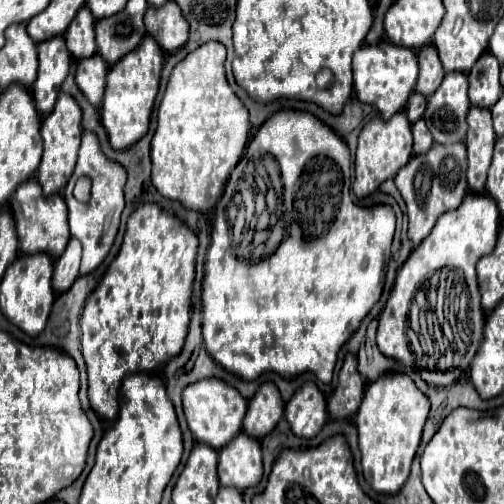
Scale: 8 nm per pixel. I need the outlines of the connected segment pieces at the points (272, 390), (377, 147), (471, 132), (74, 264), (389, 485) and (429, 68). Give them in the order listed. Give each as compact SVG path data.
M264 382L254 394L254 398L250 398L248 402L242 432L252 434L252 438L262 438L276 426L282 414L284 414L284 402L278 388L274 386L274 382Z
M398 112L390 120L382 120L380 116L372 118L358 136L358 150L356 150L356 180L354 180L354 194L368 196L380 188L380 184L394 176L412 156L412 124L406 118L406 112Z
M472 106L468 112L468 184L472 192L484 192L486 172L490 168L496 134L492 128L492 114L488 108Z
M70 238L66 250L64 250L62 256L58 256L56 262L54 262L52 286L54 286L56 292L68 290L68 286L72 286L72 282L76 280L76 276L78 276L78 266L80 266L80 254L82 254L80 240Z
M388 372L366 386L366 394L354 422L362 452L362 472L376 492L396 494L402 488L410 474L410 464L418 450L428 414L430 402L426 394L416 390L414 382L406 374Z
M432 44L422 46L418 50L418 68L420 68L420 72L418 72L416 92L424 94L424 96L432 96L444 78L442 62Z

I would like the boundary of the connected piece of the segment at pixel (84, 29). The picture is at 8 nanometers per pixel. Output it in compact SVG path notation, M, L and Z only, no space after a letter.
M88 6L78 10L76 18L68 26L64 40L68 42L68 50L74 58L88 58L96 52L96 40L94 40L94 18Z

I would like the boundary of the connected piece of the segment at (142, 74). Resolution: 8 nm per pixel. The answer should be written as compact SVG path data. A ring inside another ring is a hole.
M146 34L144 42L140 42L136 50L120 58L116 66L110 66L108 78L106 78L106 94L100 104L100 118L116 150L132 146L148 132L154 98L158 94L162 64L164 64L164 52L156 44L156 40L150 34Z

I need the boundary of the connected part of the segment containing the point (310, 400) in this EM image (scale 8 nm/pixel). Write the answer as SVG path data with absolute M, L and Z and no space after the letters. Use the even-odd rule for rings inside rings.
M306 382L286 404L286 420L296 436L314 438L328 418L326 398L314 382Z

